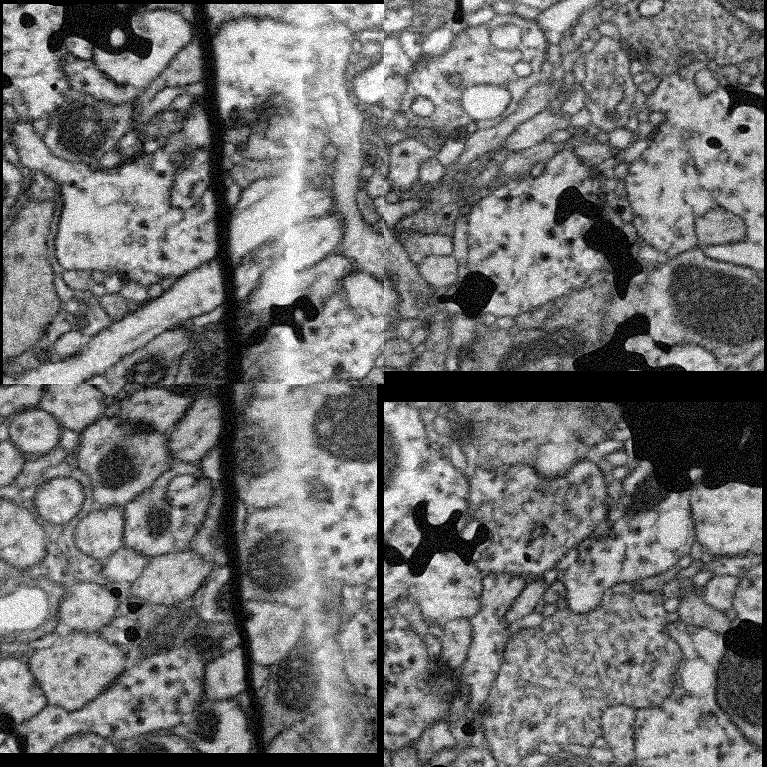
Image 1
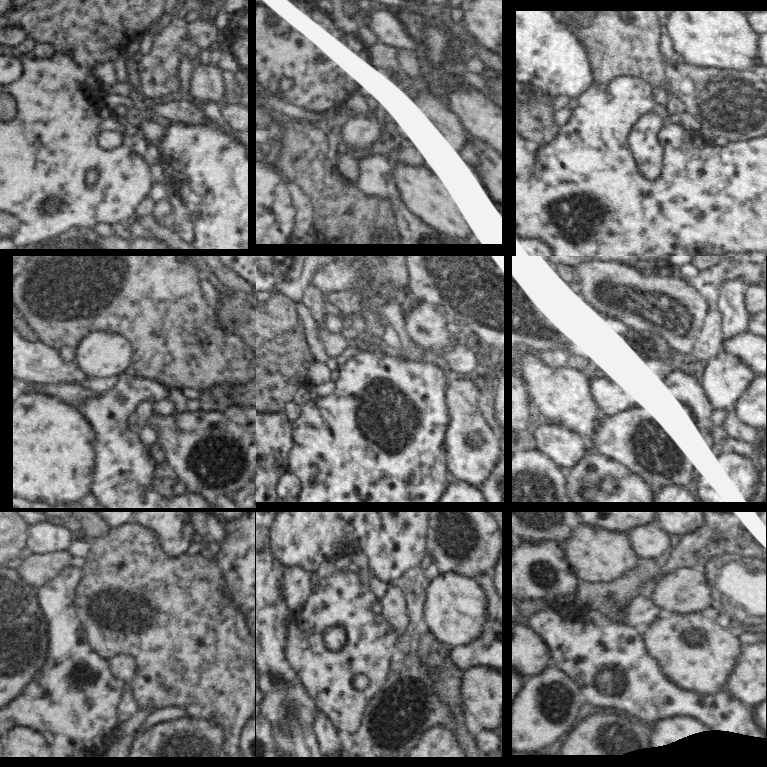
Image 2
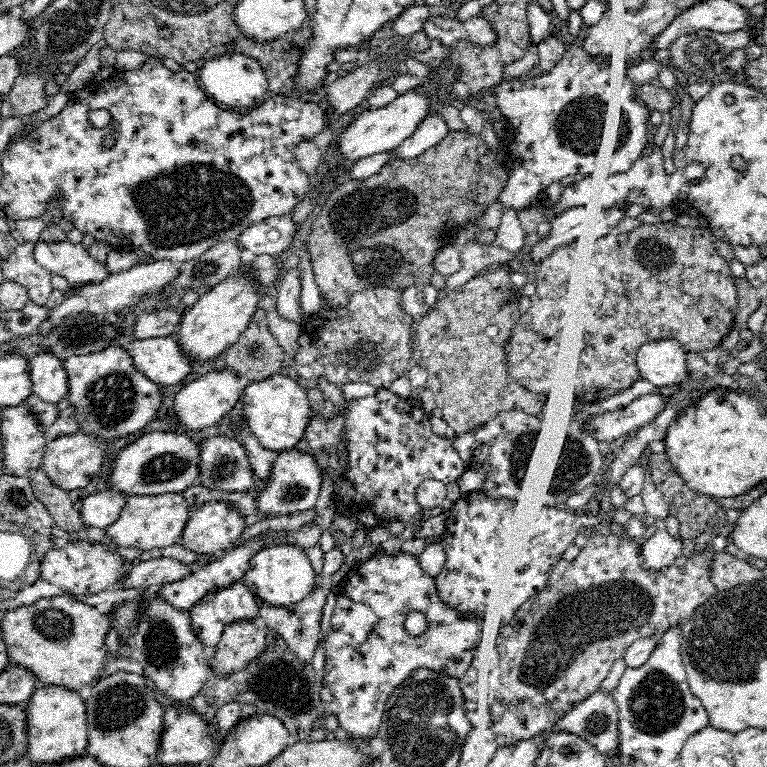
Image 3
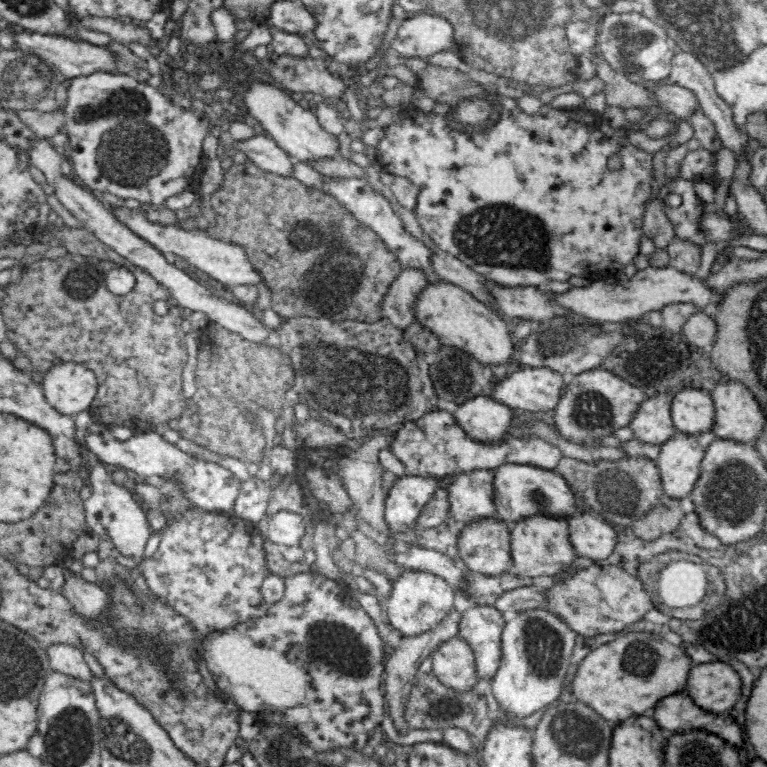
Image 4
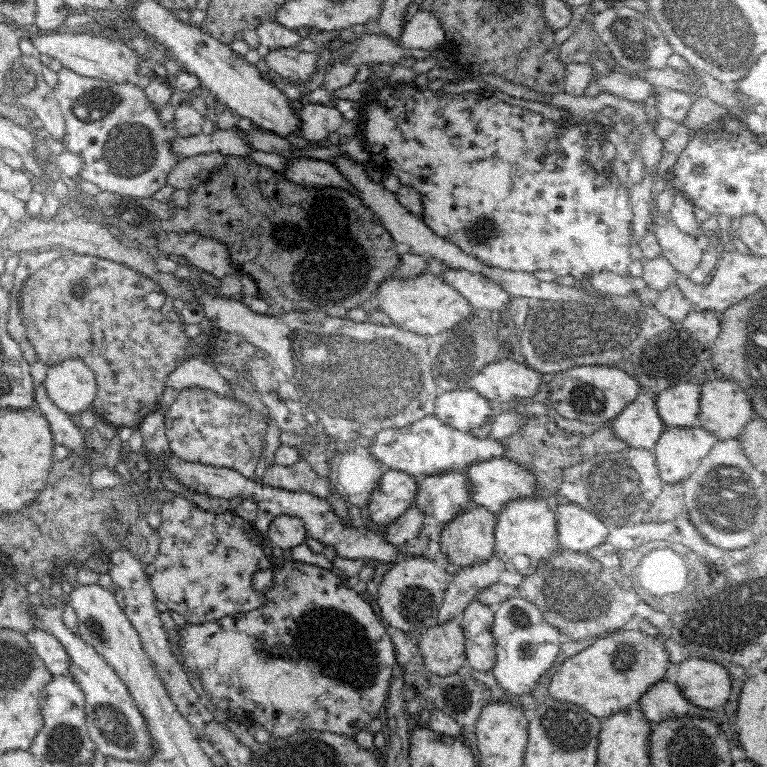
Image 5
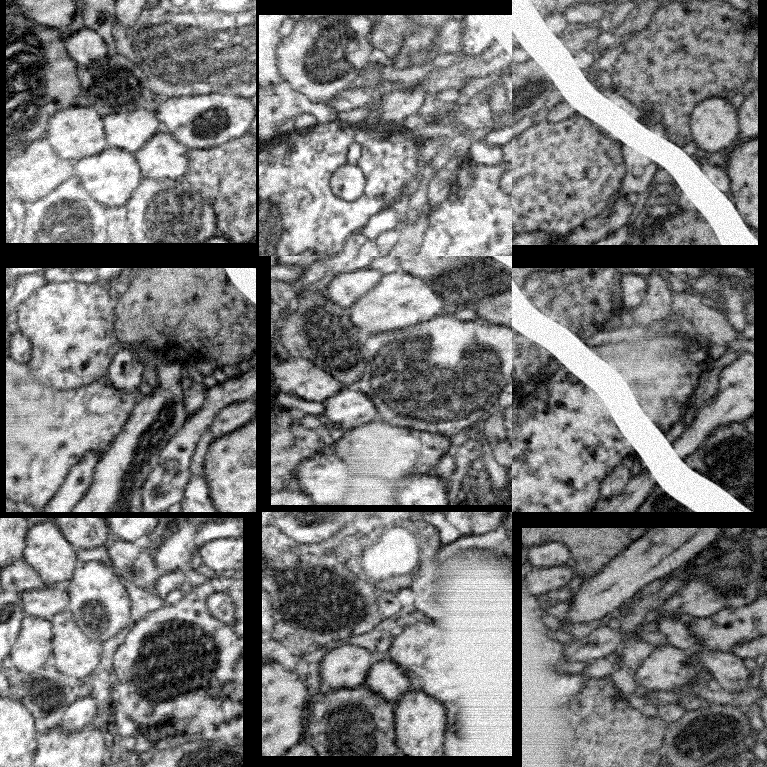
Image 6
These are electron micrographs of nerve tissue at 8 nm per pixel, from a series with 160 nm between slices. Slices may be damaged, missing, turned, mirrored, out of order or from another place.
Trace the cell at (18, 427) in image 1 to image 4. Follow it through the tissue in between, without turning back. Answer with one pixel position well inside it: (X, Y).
(691, 410)

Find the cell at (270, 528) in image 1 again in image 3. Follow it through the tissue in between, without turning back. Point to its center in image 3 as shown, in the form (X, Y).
(297, 479)

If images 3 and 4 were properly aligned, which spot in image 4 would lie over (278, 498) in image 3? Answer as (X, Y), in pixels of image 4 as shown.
(438, 531)

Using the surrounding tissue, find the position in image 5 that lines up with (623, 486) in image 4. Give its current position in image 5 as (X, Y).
(623, 486)

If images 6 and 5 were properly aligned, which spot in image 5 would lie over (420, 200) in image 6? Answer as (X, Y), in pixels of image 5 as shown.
(624, 179)

